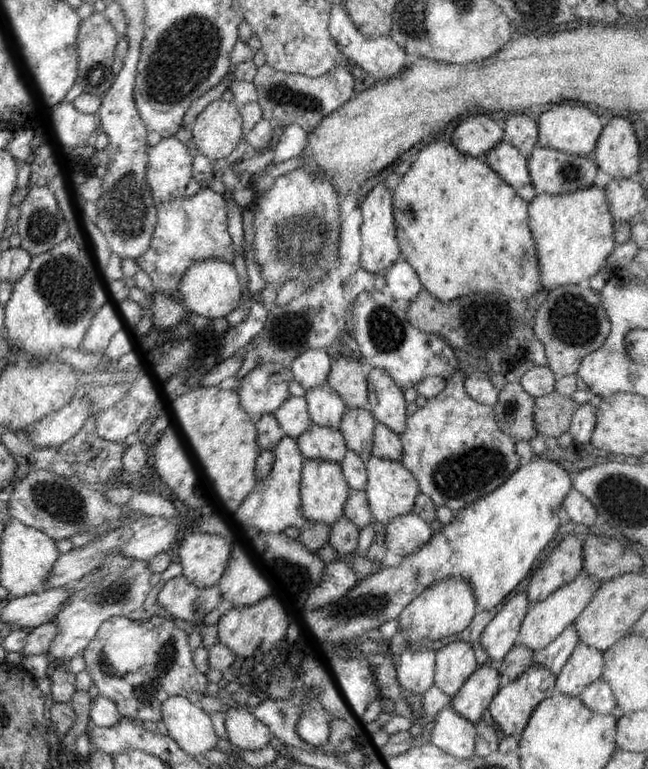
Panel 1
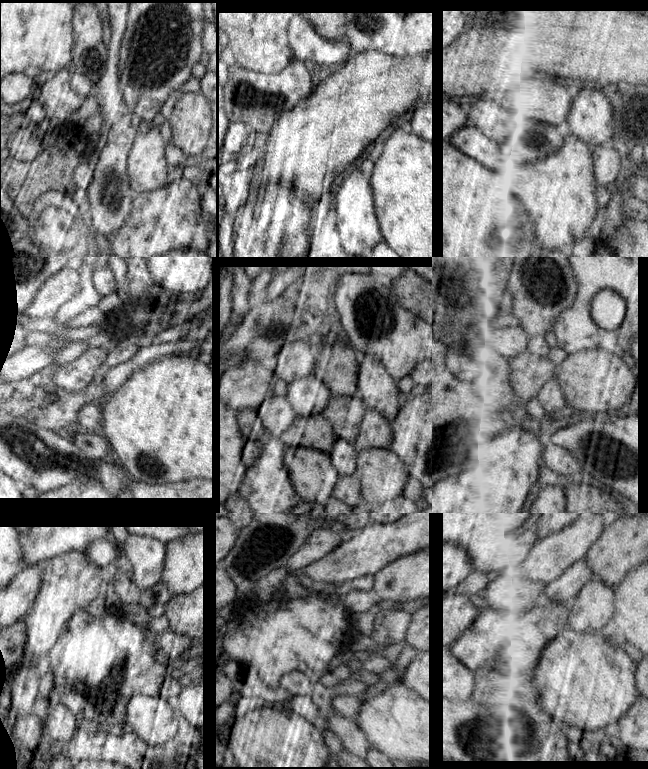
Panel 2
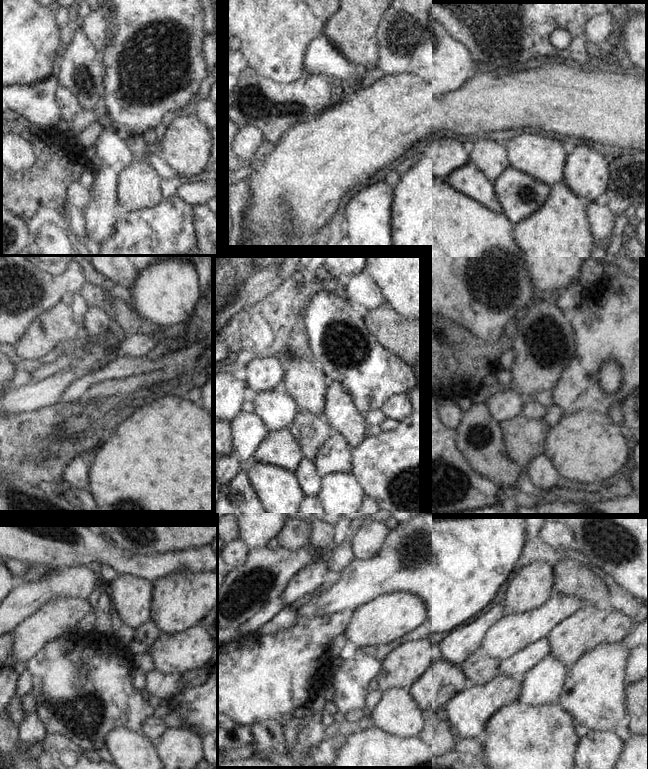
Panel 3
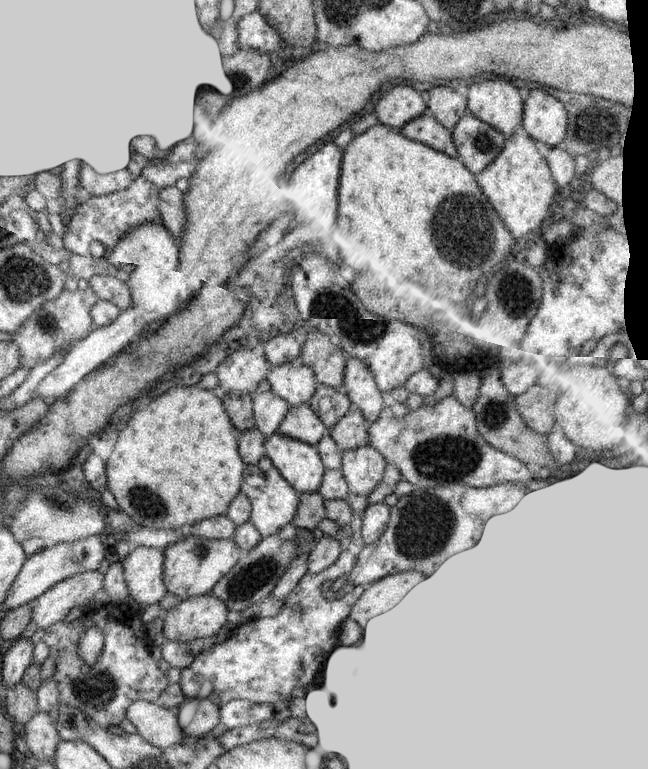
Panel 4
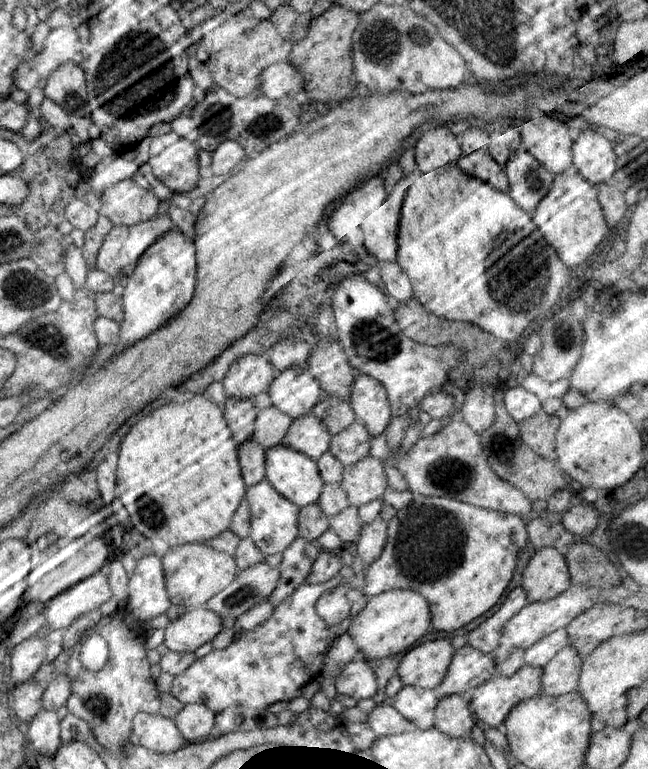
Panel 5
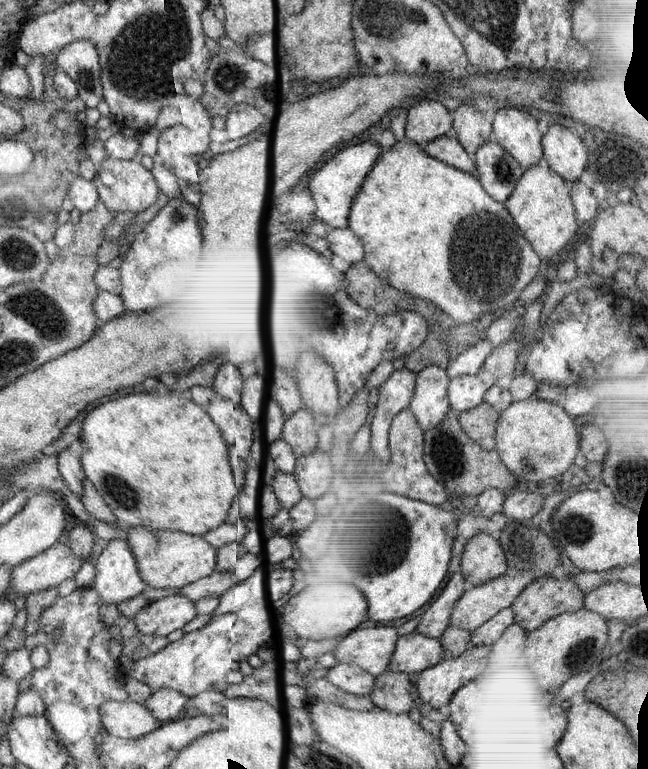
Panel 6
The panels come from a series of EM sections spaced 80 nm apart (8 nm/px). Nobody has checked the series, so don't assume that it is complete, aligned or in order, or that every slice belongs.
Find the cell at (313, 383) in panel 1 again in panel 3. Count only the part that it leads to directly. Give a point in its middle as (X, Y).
(263, 374)

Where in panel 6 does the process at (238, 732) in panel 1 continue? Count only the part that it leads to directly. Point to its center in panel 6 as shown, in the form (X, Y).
(166, 705)

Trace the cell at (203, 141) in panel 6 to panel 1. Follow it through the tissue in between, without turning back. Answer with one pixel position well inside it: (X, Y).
(218, 131)

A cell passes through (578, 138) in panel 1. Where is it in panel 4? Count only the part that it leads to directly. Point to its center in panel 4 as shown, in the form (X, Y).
(497, 103)

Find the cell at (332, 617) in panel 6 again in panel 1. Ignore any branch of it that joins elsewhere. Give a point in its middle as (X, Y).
(450, 607)

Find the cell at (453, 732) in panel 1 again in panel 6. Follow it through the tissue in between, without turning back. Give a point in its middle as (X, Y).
(349, 678)

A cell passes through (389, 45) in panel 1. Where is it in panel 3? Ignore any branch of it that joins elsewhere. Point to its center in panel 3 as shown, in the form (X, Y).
(322, 58)

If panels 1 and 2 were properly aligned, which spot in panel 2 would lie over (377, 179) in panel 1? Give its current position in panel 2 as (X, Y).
(347, 172)

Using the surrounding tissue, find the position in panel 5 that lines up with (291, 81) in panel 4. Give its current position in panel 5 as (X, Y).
(325, 125)

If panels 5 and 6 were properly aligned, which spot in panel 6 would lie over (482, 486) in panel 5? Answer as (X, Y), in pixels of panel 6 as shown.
(423, 481)

